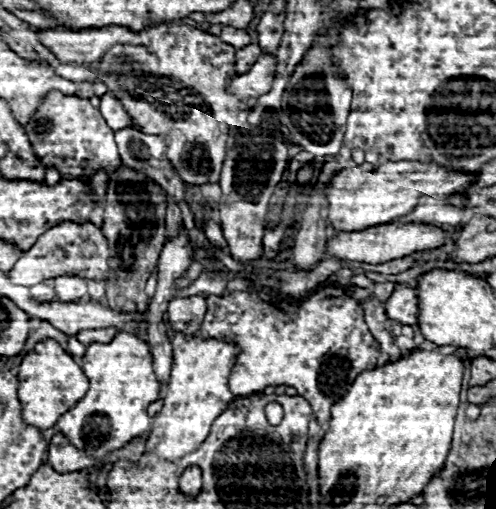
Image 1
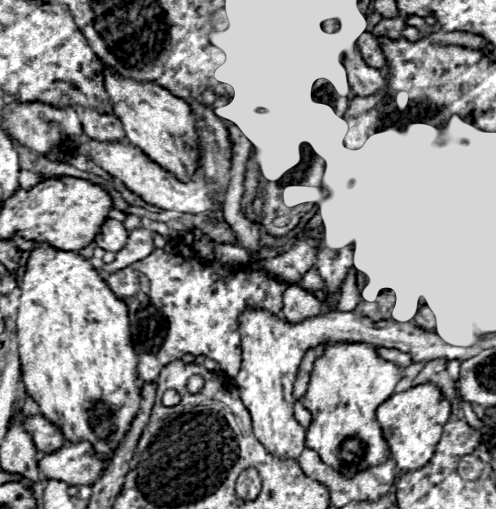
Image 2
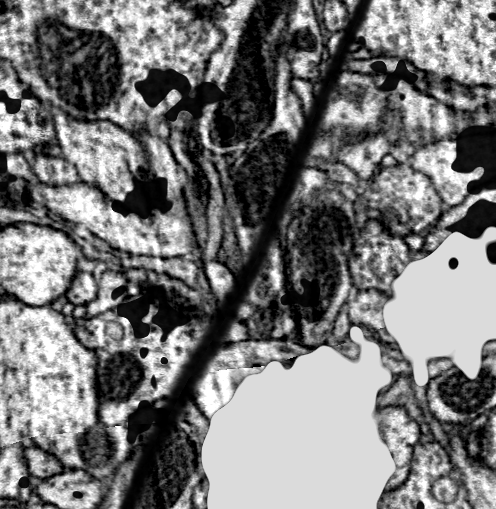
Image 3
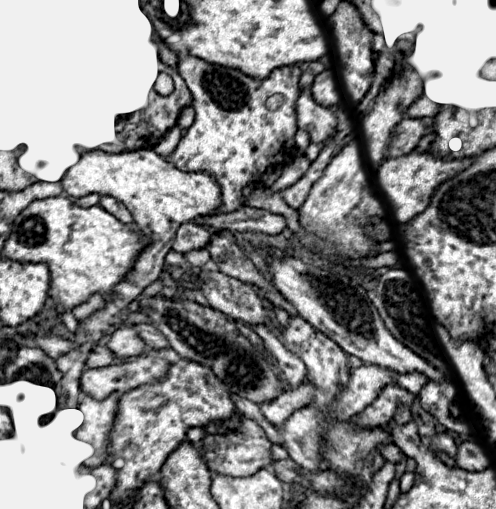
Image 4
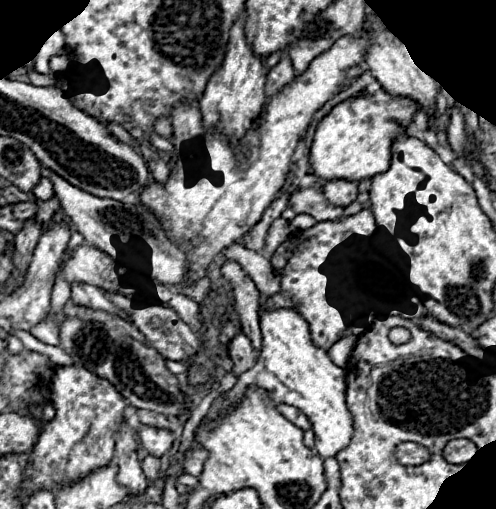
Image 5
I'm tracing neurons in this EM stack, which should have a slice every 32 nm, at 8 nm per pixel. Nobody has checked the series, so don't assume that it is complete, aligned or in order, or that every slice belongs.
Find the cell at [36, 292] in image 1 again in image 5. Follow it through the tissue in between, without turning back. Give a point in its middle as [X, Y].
[151, 465]

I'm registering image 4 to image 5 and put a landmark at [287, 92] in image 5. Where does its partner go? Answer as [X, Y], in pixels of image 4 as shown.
[395, 131]

